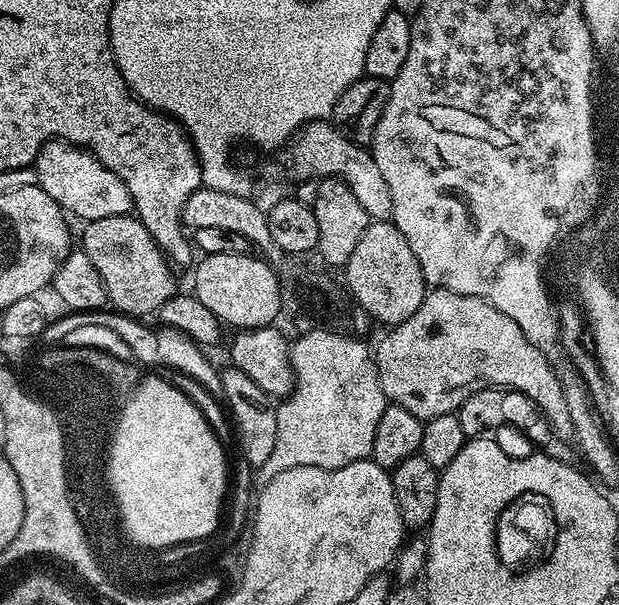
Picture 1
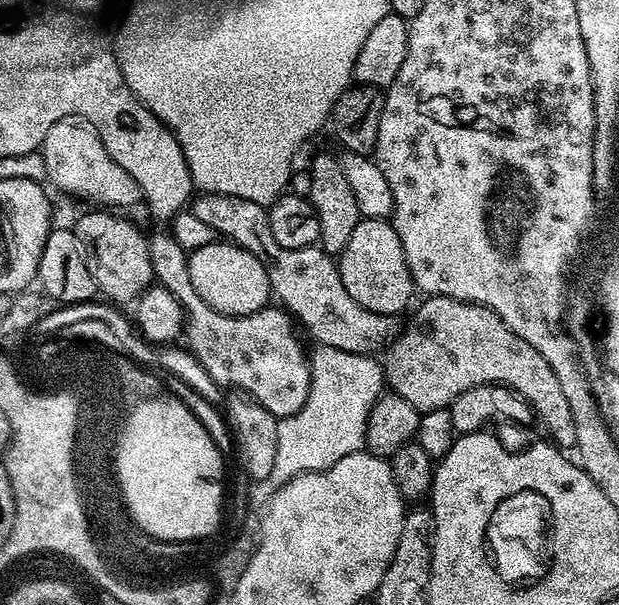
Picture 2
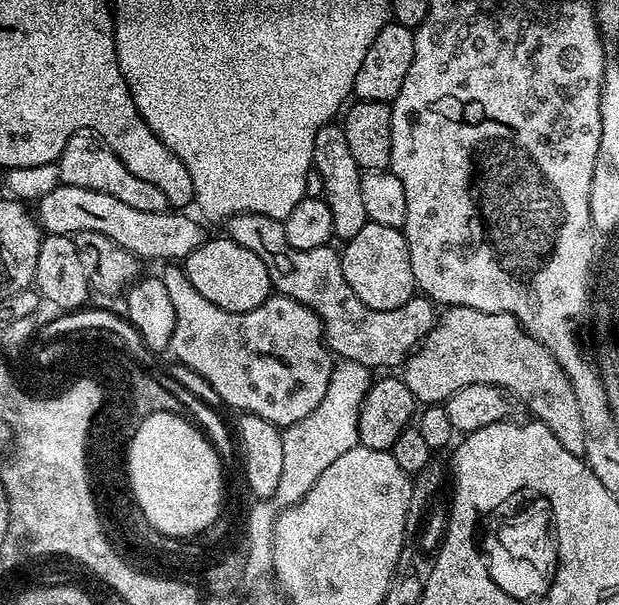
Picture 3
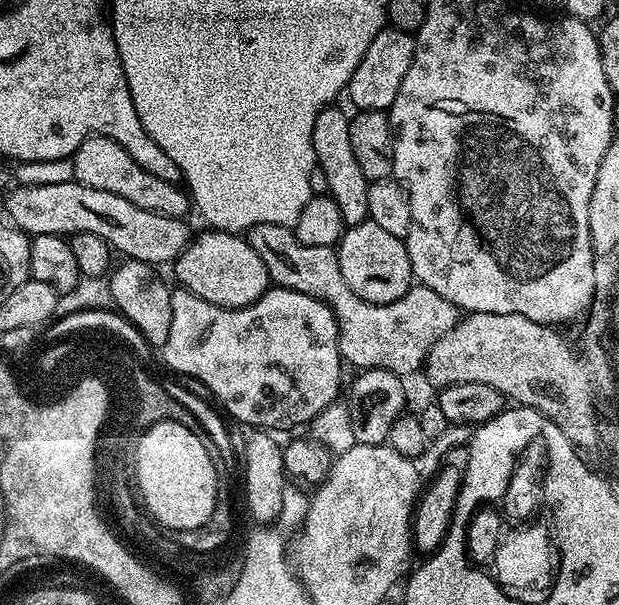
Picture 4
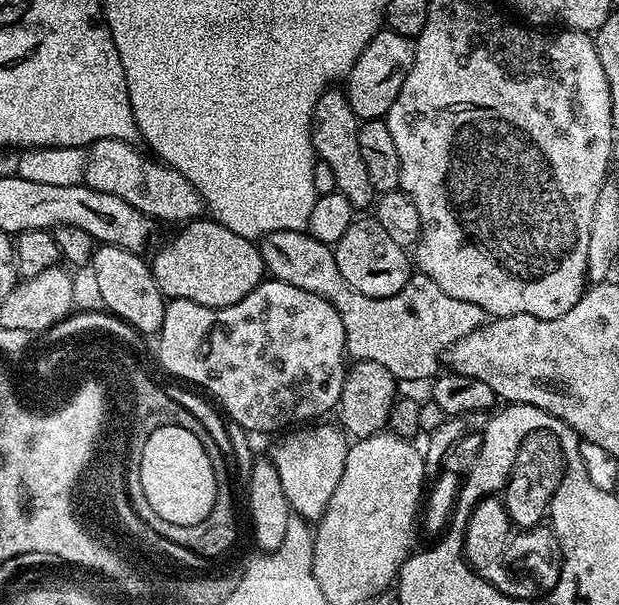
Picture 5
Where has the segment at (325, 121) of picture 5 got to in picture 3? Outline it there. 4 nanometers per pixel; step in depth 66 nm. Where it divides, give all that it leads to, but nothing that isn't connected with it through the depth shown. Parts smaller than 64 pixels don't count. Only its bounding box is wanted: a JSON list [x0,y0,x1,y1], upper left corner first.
[312,122,370,242]

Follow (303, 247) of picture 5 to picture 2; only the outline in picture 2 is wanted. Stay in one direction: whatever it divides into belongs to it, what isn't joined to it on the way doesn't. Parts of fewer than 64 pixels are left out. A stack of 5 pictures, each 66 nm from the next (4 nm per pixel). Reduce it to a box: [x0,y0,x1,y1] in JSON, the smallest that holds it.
[190,194,398,356]

